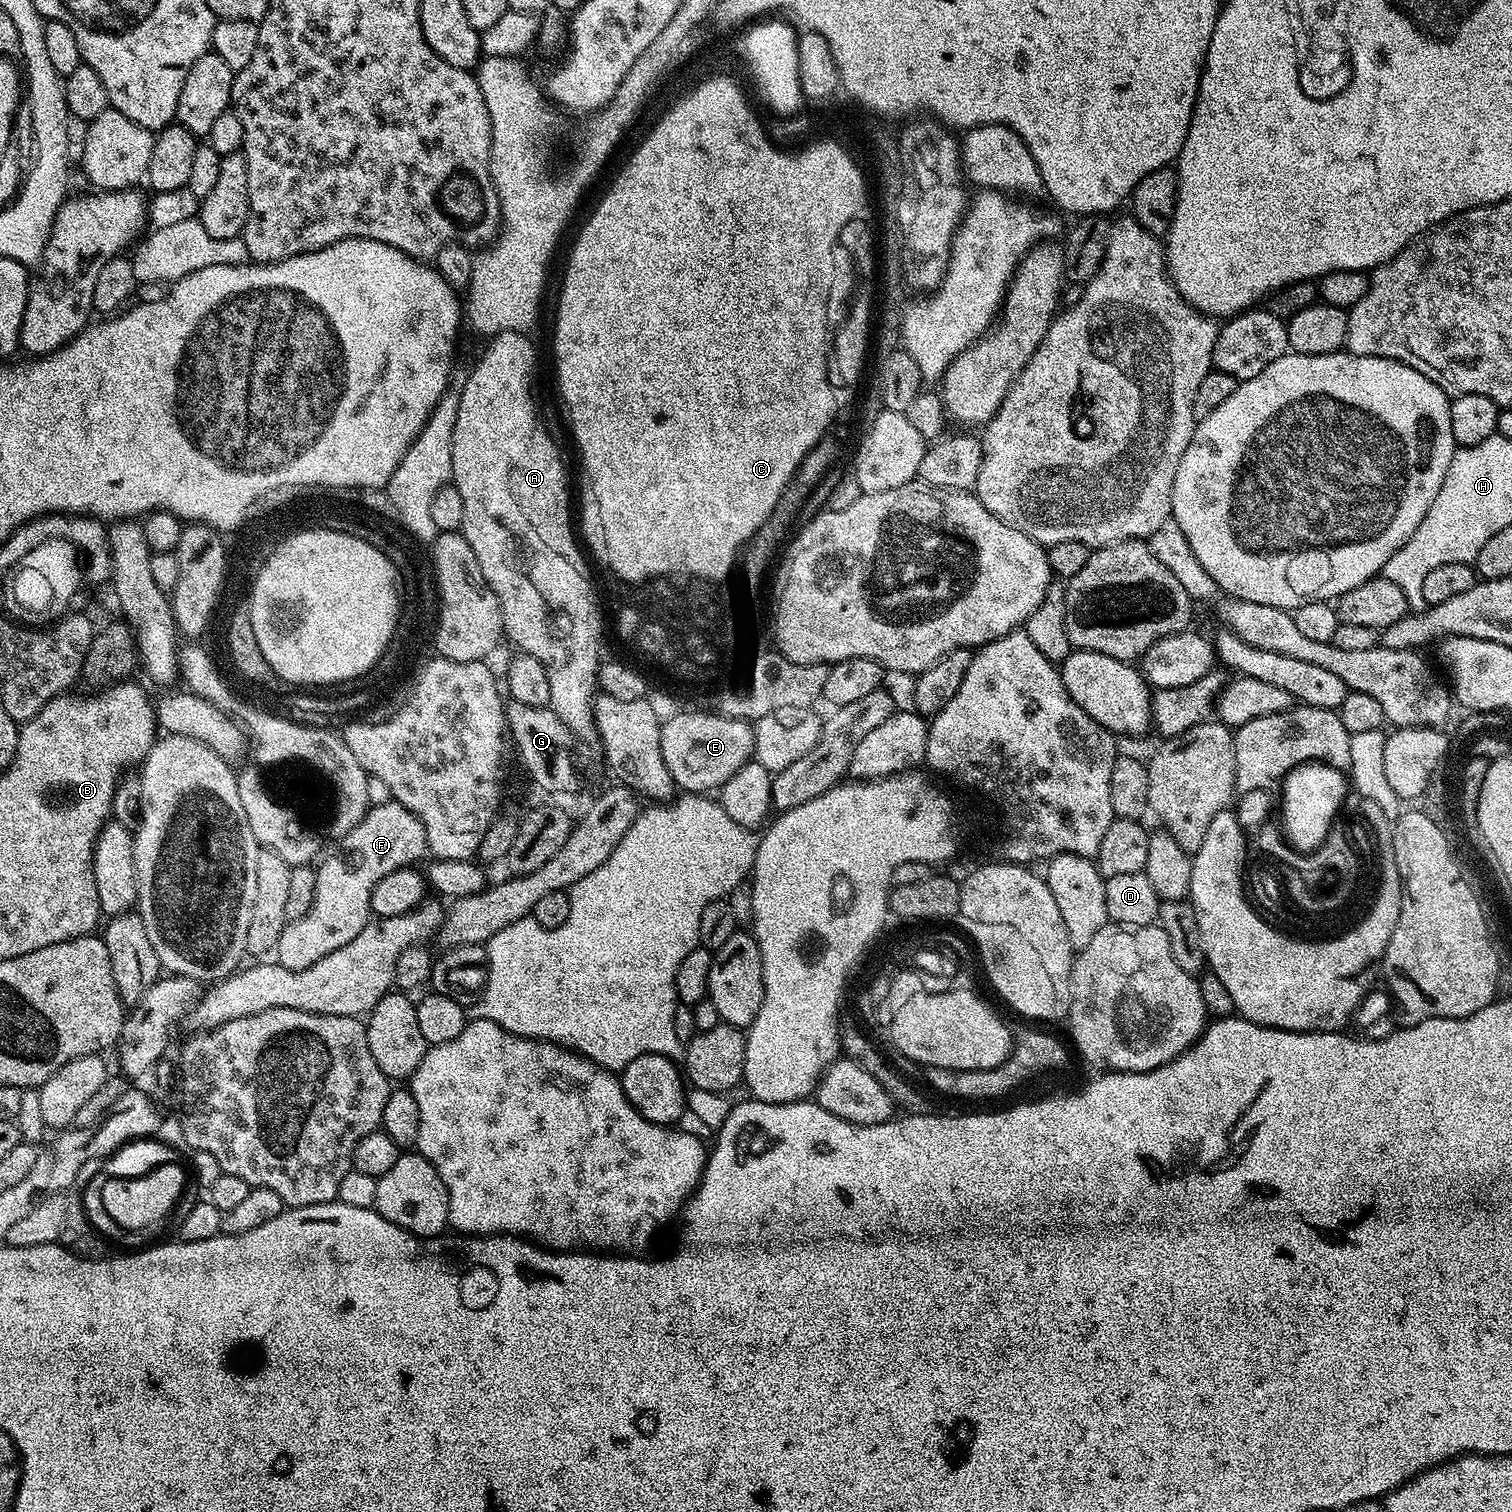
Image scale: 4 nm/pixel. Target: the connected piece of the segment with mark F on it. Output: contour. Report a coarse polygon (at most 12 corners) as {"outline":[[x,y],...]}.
{"outline":[[374,804],[319,861],[274,956],[306,970],[373,919],[374,886],[429,855],[420,817]]}

